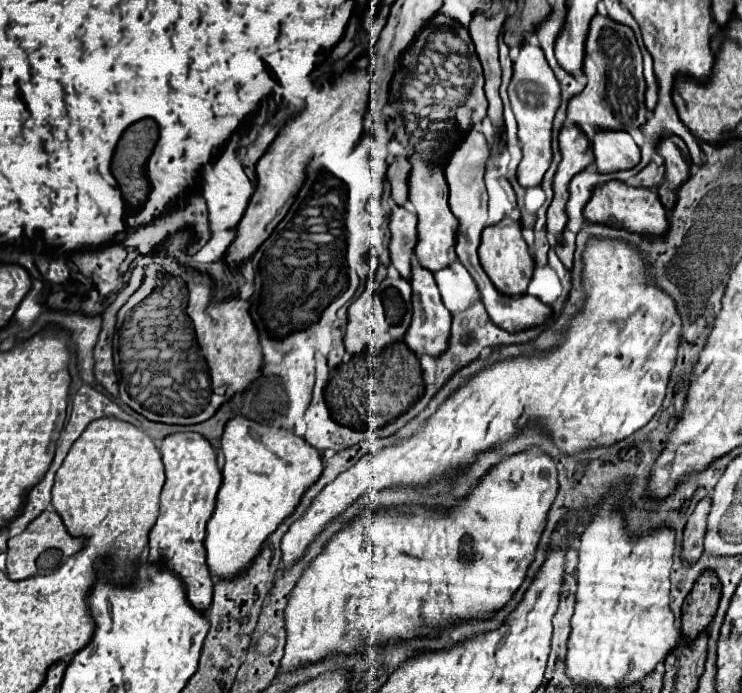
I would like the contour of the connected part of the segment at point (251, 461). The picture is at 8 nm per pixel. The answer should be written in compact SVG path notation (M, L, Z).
M244 417L228 421L222 435L222 453L222 487L214 515L208 521L206 551L210 575L214 579L232 579L248 569L256 559L256 551L294 513L306 489L320 479L322 455L292 431L258 425Z

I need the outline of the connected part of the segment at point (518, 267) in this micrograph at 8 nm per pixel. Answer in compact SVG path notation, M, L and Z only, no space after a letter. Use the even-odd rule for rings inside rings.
M504 219L492 227L486 227L480 241L480 265L488 273L492 285L508 297L520 297L526 293L526 287L532 277L532 259L528 255L526 241L522 239L522 227Z

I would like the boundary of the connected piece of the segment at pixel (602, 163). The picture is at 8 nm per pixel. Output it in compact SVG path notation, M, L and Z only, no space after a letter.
M598 131L594 135L594 155L598 173L616 173L640 163L640 149L624 131Z

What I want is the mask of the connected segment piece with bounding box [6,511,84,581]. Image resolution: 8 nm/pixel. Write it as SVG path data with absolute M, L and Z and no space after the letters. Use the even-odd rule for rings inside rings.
M44 511L20 535L16 535L8 541L6 573L14 581L22 581L22 579L28 579L28 577L34 577L34 575L48 575L56 569L56 563L60 567L70 555L78 553L82 549L82 545L84 545L82 539L76 539L76 537L68 535L66 527L64 527L64 523L62 523L62 519L56 511ZM40 557L52 557L54 563L40 561Z

